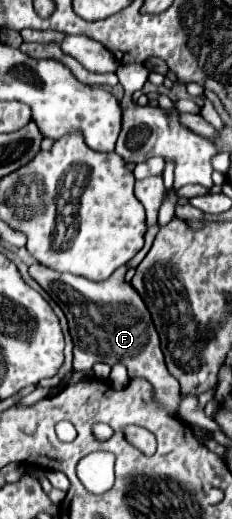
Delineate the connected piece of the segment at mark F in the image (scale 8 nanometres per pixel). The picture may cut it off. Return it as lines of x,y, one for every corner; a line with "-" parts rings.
41,264
29,266
31,278
57,302
57,306
65,312
69,322
69,332
73,338
73,370
87,372
95,362
107,362
113,366
115,362
123,362
129,370
129,376
141,376
151,382
153,398
169,414
177,414
179,410
179,382
167,370
165,356
161,350
161,342
157,330
151,322
151,314
145,308
141,296
135,292
131,284
125,282
127,268
121,266
103,282
93,282
83,276
57,272

